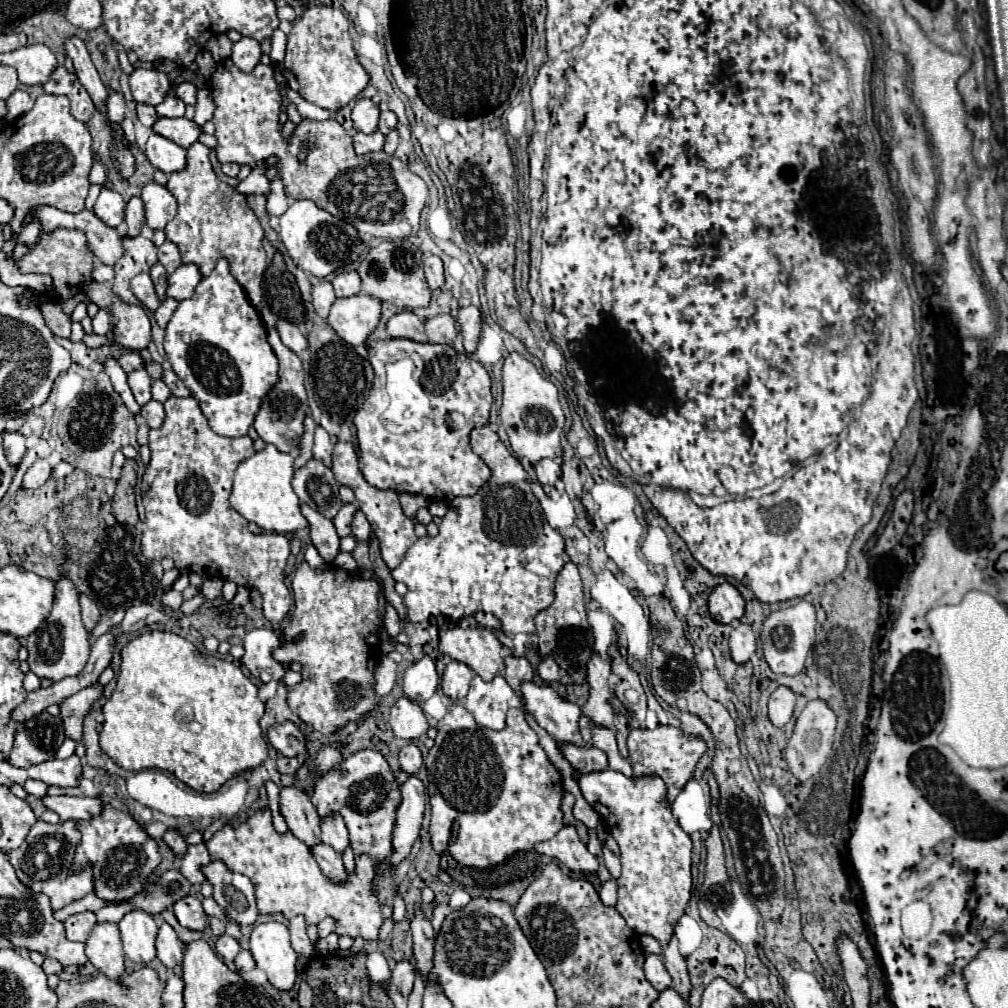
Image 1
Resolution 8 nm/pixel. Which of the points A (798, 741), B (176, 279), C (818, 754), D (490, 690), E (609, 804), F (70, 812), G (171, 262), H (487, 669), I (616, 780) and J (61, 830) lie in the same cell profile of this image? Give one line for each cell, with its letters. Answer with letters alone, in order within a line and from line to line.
A C
B
D
E I
F
G
H
J

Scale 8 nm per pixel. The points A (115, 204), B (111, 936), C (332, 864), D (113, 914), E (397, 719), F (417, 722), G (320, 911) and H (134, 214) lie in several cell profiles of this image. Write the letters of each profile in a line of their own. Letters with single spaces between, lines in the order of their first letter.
A
B
C
D
E F
G
H

